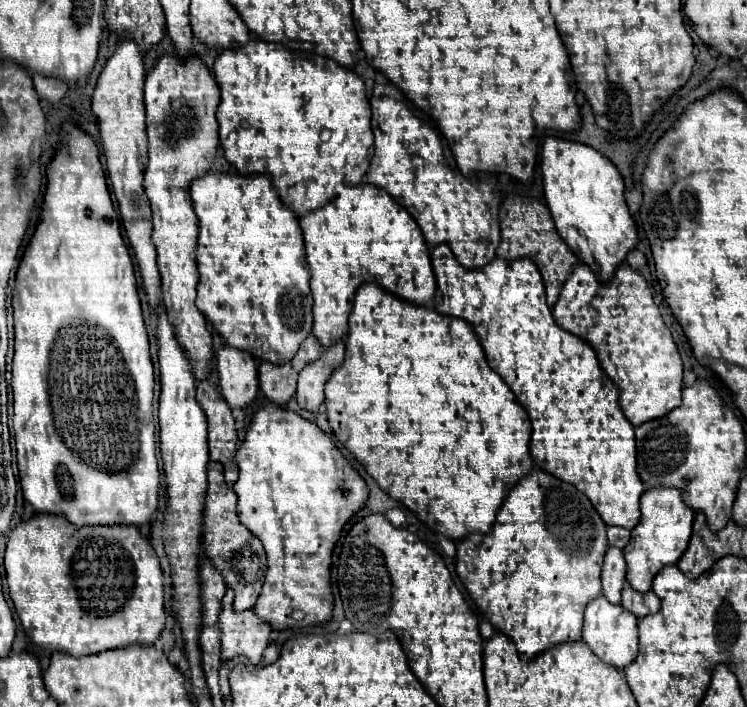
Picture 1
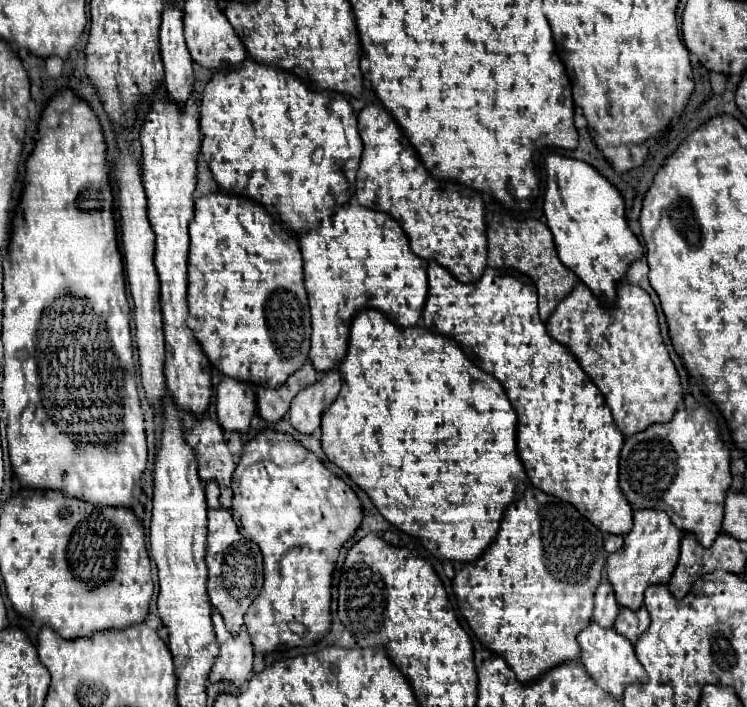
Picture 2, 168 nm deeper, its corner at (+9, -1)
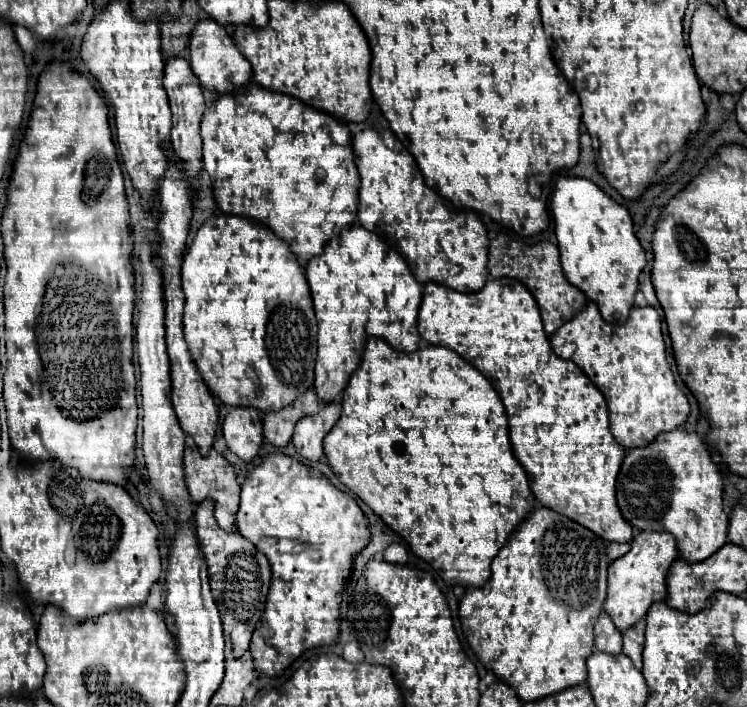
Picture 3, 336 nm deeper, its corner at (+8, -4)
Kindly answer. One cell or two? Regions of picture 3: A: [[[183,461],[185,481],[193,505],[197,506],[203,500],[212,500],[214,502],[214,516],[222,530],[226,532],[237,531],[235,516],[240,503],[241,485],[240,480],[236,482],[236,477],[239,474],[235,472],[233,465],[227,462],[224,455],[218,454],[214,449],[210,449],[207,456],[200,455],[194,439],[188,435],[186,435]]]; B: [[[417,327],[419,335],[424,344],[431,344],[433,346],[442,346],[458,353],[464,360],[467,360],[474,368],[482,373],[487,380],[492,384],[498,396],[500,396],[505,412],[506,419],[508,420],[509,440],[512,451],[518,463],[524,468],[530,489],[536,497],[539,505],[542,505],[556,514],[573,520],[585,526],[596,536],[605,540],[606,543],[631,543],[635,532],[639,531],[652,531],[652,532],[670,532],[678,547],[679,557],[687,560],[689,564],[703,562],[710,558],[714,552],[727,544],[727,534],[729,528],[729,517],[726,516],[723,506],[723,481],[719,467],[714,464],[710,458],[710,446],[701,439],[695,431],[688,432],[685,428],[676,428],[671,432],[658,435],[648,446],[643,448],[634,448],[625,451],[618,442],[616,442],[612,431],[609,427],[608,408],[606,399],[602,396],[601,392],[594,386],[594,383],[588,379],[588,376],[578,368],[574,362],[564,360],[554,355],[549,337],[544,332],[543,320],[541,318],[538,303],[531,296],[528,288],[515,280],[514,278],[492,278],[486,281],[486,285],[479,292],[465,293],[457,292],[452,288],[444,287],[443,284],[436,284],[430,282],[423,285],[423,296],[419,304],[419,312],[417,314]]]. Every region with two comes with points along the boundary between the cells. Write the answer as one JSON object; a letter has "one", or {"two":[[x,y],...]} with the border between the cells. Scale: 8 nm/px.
{"A":"one","B":{"two":[[626,452],[618,468],[614,485],[614,498],[621,517],[634,532]]}}

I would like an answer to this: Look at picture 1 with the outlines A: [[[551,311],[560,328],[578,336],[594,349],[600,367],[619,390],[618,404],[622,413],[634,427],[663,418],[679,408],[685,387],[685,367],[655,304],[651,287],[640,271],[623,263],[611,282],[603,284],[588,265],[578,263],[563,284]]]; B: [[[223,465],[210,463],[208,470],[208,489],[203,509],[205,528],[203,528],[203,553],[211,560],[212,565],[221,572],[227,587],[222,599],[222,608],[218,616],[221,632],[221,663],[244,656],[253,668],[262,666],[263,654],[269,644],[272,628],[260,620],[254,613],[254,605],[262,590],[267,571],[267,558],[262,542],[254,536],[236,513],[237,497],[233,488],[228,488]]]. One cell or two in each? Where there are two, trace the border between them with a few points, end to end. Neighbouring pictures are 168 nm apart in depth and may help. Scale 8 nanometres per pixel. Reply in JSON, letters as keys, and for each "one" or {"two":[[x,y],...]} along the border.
{"A":"one","B":{"two":[[227,589],[230,588],[233,591],[232,606],[236,611],[252,609]]}}

